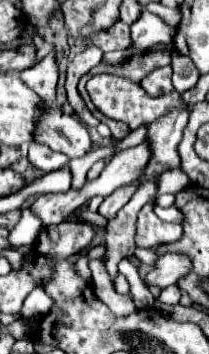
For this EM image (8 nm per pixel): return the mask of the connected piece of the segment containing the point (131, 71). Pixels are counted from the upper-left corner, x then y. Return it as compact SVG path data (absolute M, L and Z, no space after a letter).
M155 49L155 51L149 51L149 53L145 53L145 55L131 57L131 61L129 61L125 67L105 67L105 65L97 65L97 67L93 67L89 73L81 77L81 81L79 81L79 93L81 93L81 97L87 101L85 83L87 83L93 75L99 75L99 73L119 75L119 77L127 77L127 79L139 83L143 77L147 77L149 71L153 71L153 69L157 69L157 67L161 67L161 65L169 65L169 63L171 63L169 51L167 51L167 49Z

